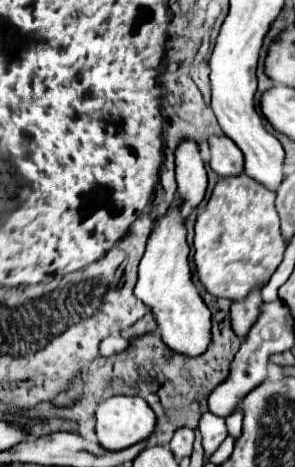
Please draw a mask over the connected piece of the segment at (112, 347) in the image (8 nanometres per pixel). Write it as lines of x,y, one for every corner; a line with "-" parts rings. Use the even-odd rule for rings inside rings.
111,335
111,337
103,339
103,343
99,345
99,355
111,357
111,355
115,355
115,353
125,351
129,343
131,343
131,339
125,339
125,337
121,337
121,335

